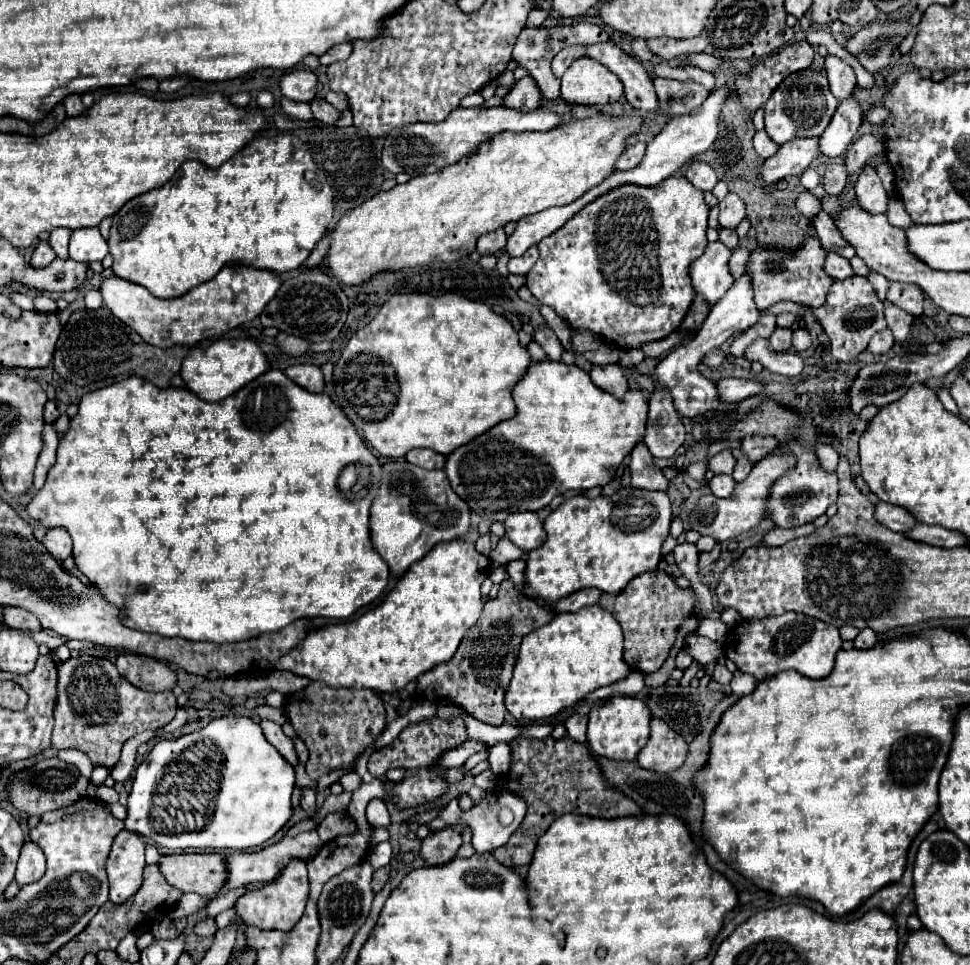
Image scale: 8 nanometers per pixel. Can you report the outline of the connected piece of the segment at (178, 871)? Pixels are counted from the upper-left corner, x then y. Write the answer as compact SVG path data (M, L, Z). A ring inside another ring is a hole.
M165 855L159 867L169 883L183 893L197 893L213 899L227 881L225 855Z

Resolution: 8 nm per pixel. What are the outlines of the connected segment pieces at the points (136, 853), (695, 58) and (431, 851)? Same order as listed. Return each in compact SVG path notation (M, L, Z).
M121 831L111 847L107 859L109 875L109 901L125 903L141 887L145 867L145 843L137 833Z
M697 53L697 55L689 55L689 61L693 63L693 65L697 65L697 67L701 67L701 69L705 69L705 71L715 71L723 61L721 59L717 59L717 57L713 57L713 55L705 55L705 53Z
M441 829L429 833L421 843L421 857L425 865L445 865L455 859L459 847L461 847L461 833L455 829Z

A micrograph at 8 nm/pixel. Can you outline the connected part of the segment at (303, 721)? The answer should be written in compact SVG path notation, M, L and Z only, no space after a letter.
M313 681L307 689L293 693L285 705L285 713L313 755L307 761L307 773L313 779L319 779L337 767L347 767L353 771L355 759L387 723L383 701L375 691L331 687L323 681Z

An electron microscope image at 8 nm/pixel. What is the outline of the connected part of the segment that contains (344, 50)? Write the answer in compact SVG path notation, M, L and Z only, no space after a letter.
M341 43L341 45L335 45L335 47L327 49L327 51L319 57L319 63L327 67L327 65L331 65L331 63L335 63L335 61L347 59L349 55L351 55L351 43Z

